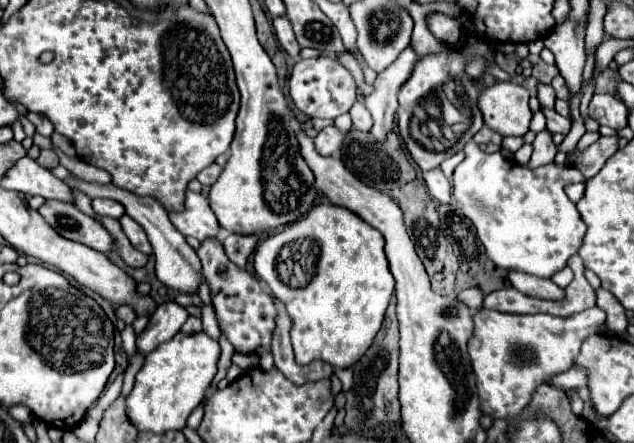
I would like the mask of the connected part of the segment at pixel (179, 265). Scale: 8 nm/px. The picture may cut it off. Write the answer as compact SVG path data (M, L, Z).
M71 178L71 180L65 180L69 186L73 188L79 188L81 192L85 192L87 196L91 198L111 198L111 200L117 200L125 206L127 214L137 220L143 230L147 232L149 236L149 242L153 246L153 254L157 258L157 264L155 264L155 272L157 272L157 278L169 286L169 288L175 288L175 290L183 290L183 292L195 292L199 282L201 282L201 264L199 264L199 258L195 254L195 250L185 242L185 236L181 236L181 232L175 230L175 226L169 222L167 218L167 210L157 202L157 198L153 196L137 196L129 190L123 190L123 188L117 188L113 184L91 184L91 182L83 182L79 178Z

